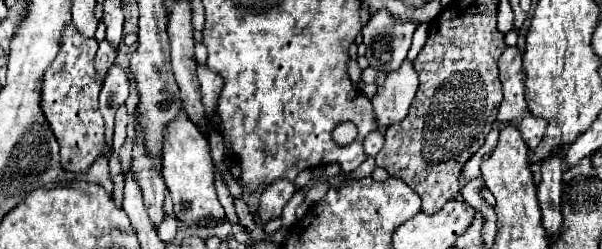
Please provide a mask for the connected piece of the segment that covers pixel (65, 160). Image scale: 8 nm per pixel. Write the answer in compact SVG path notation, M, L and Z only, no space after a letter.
M68 25L62 35L60 53L48 67L48 73L44 73L42 107L60 143L60 165L66 173L84 173L98 155L110 153L110 147L104 141L104 119L98 109L98 93L102 83L94 71L96 49L96 39L86 39L74 25Z

